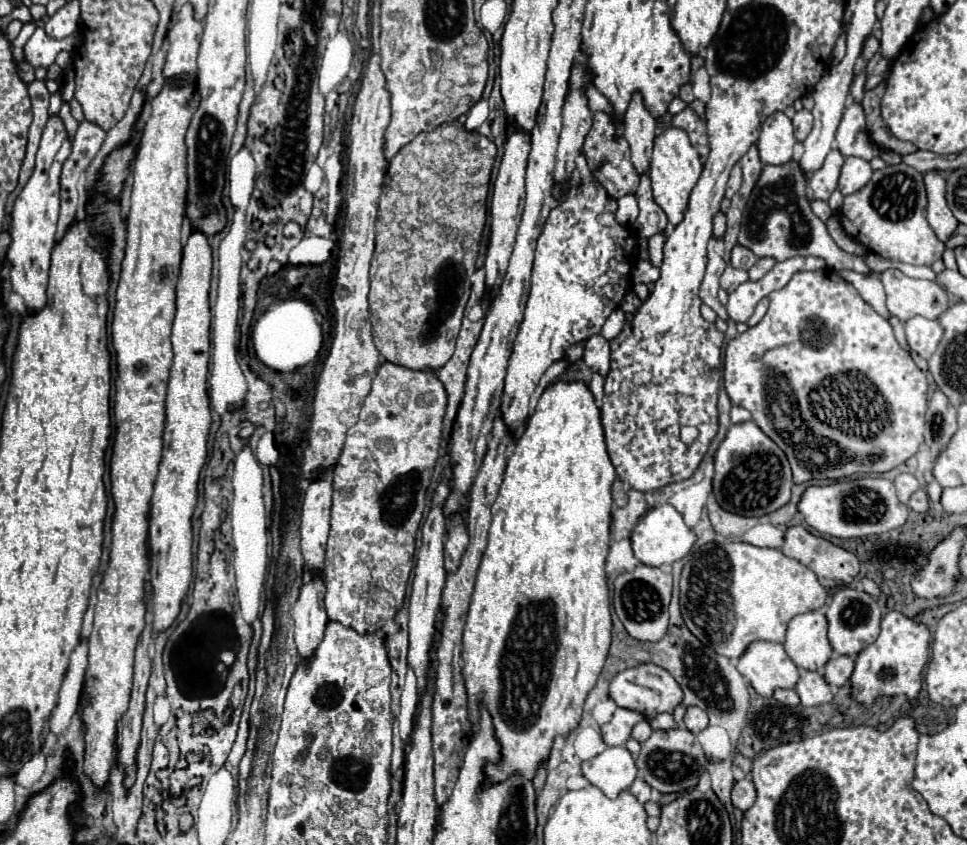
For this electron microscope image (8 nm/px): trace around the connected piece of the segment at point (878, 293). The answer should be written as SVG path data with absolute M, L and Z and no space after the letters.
M841 270L839 276L855 286L855 290L863 296L867 304L873 306L875 312L879 312L883 318L889 318L889 310L885 308L885 290L879 280L879 274L859 274L853 270Z

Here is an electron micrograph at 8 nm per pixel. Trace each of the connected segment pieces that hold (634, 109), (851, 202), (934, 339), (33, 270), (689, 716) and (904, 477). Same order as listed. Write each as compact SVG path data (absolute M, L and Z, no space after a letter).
M635 94L627 108L627 116L623 120L623 138L631 146L631 160L637 174L647 172L649 168L655 128L657 128L655 118L645 110L643 98Z
M907 164L885 166L873 172L873 178L855 194L845 198L839 220L843 230L861 242L867 250L887 258L917 266L931 266L941 258L945 244L935 236L925 216L927 194L923 174Z
M913 316L905 322L905 334L911 350L921 354L925 360L929 360L943 336L943 328L937 320Z
M51 116L39 144L35 170L17 196L11 212L11 246L7 252L7 260L11 264L9 268L9 280L13 286L13 292L23 296L27 310L39 312L47 306L47 274L49 274L49 260L55 246L55 230L57 230L57 218L59 218L59 176L61 166L71 154L71 142L67 140L65 126L59 116Z
M689 706L683 720L685 720L685 726L687 726L691 732L695 732L695 734L699 734L699 732L709 724L707 714L705 714L701 708L697 708L697 706Z
M899 474L899 476L893 480L893 484L895 484L895 490L897 490L897 498L899 498L903 504L907 504L909 496L921 486L919 480L917 480L913 474Z

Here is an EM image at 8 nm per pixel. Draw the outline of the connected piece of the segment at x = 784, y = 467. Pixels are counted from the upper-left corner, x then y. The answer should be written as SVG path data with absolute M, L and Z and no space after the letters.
M753 422L733 424L715 452L713 494L719 506L741 516L765 516L791 498L791 466L783 450Z

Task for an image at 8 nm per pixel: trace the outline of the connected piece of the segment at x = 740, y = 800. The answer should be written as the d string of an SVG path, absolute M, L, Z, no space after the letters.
M745 776L743 780L733 784L731 800L733 800L733 806L739 810L751 808L751 804L755 802L755 786L751 784L751 776Z

